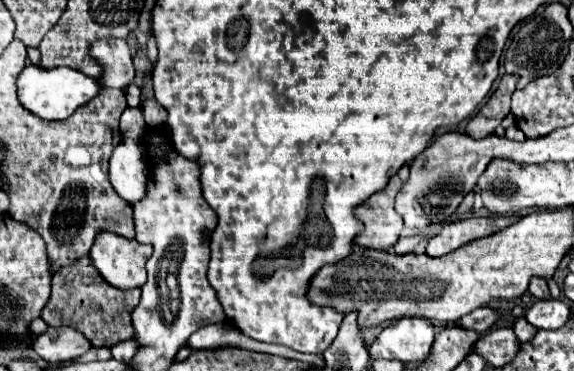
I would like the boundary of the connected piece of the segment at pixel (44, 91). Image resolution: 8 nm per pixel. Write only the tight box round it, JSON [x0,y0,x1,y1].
[17,65,103,119]

